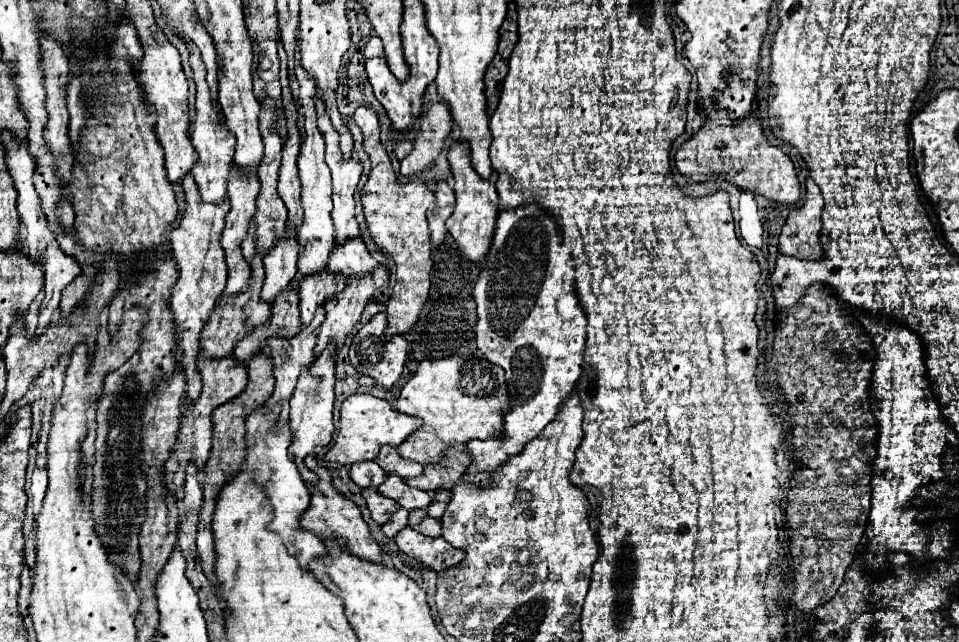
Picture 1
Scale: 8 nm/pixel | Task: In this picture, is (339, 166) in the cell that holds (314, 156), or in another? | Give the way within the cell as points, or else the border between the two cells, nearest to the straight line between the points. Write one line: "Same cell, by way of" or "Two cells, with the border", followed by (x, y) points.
Two cells, with the border (317, 117), (317, 128), (321, 136), (324, 136), (325, 141), (325, 160), (328, 164), (329, 172), (331, 172), (333, 205)

